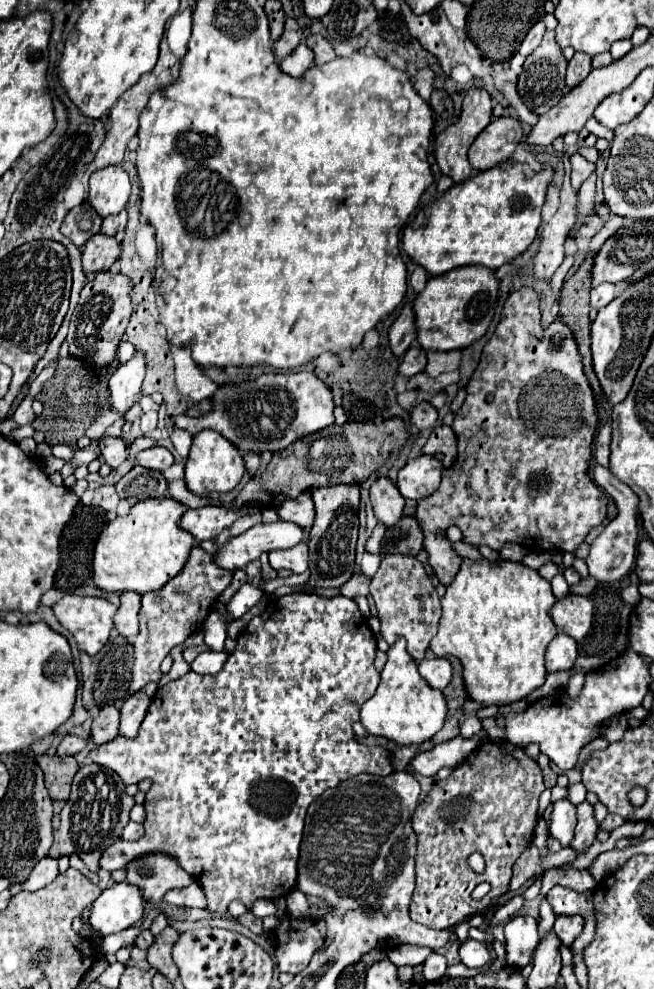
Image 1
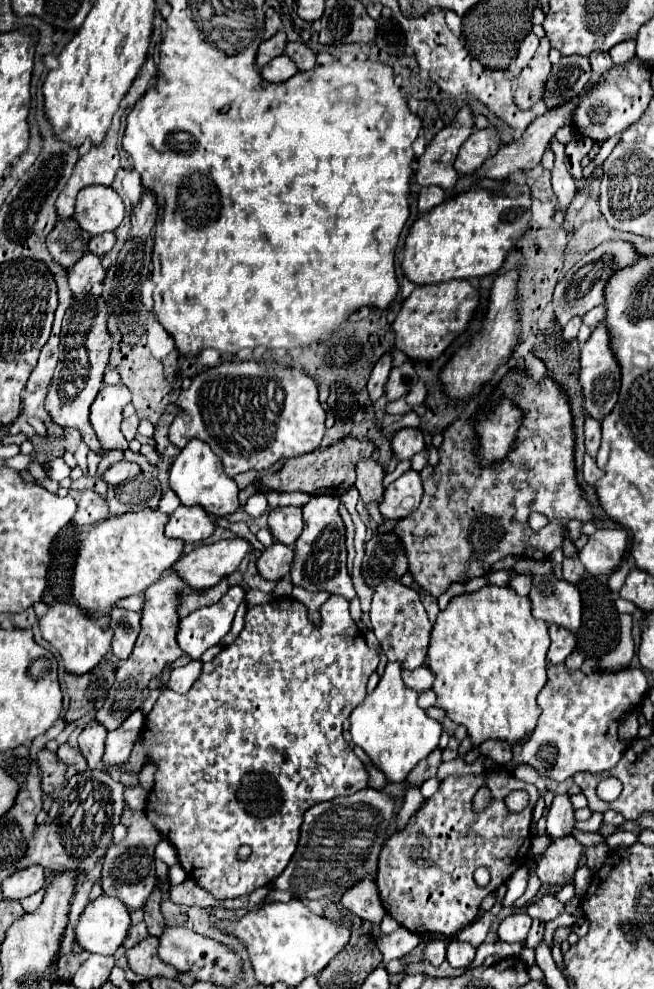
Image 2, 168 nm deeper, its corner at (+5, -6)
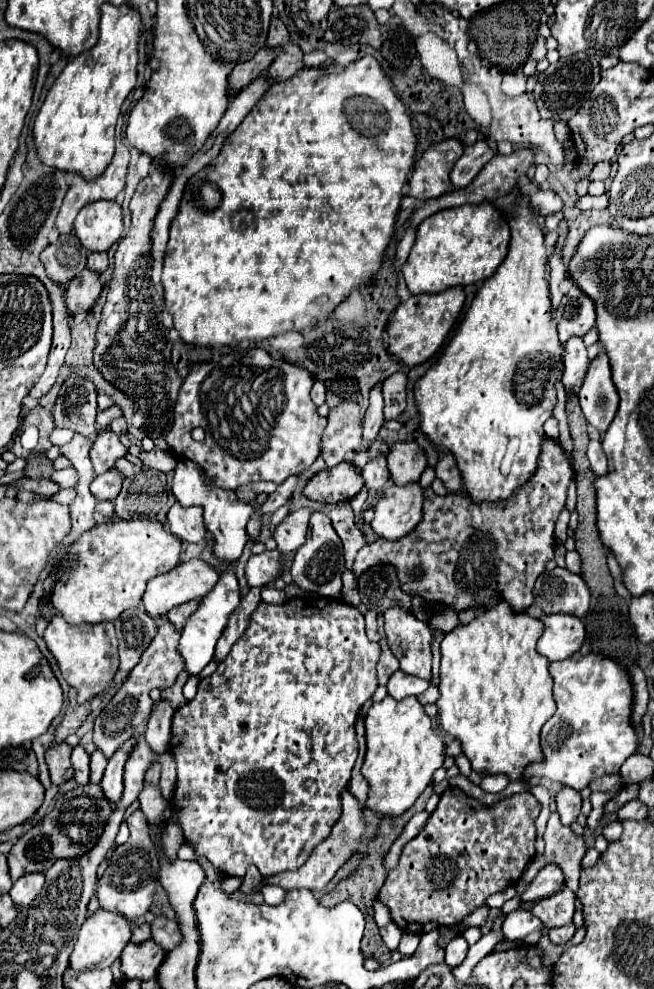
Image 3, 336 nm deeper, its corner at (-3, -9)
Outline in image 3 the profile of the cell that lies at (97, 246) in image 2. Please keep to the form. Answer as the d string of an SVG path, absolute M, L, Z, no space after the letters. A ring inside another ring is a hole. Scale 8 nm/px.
M90 252L88 254L88 268L104 272L108 268L108 252Z

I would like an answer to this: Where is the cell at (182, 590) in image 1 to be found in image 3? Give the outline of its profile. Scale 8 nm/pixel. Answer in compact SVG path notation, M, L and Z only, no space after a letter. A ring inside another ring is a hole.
M162 616L162 624L158 626L158 632L150 646L144 650L140 662L136 668L130 672L130 676L124 680L122 688L112 696L108 706L96 716L94 720L94 744L100 748L108 758L118 750L118 746L128 740L134 734L134 724L144 722L144 718L152 710L152 698L150 690L152 688L168 688L174 684L176 676L184 670L184 658L178 652L178 640L180 640L180 630L172 626L172 622Z

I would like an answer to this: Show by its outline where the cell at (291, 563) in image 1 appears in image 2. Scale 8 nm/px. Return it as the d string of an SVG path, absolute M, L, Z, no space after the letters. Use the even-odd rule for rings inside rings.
M272 543L262 551L262 555L256 559L256 571L262 579L278 581L286 573L290 573L290 565L294 559L294 551L282 543Z

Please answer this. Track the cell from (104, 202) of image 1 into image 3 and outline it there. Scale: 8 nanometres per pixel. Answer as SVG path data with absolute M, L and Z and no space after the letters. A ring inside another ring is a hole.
M100 200L84 206L76 216L74 232L88 250L108 250L124 234L122 206L116 200Z

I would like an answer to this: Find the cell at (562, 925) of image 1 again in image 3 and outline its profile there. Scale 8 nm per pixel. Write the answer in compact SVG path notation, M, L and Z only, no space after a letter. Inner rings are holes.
M570 924L570 926L562 926L562 928L552 928L548 932L548 936L550 936L552 944L566 944L574 936L574 932L576 932L576 928L574 928L574 924Z

